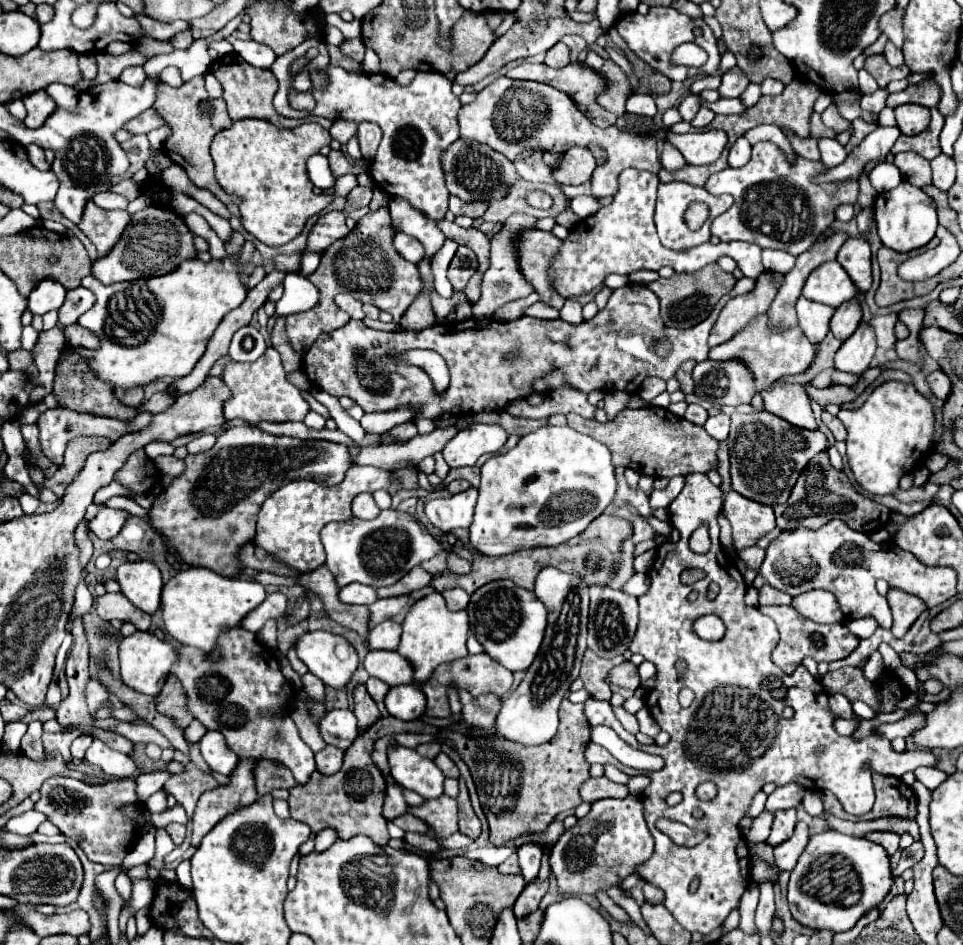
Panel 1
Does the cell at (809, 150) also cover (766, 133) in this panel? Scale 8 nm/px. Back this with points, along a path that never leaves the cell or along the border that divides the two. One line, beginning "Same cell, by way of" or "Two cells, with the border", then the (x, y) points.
Two cells, with the border (786, 135), (788, 137), (788, 140), (790, 141), (790, 144), (792, 145), (792, 148), (794, 148), (794, 150), (796, 151), (797, 156)

